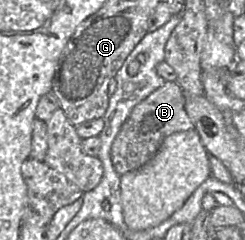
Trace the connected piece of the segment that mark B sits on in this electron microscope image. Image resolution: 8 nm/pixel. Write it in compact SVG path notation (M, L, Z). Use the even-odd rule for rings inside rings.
M166 82L134 107L111 147L112 164L119 176L138 170L147 164L166 137L194 128L186 112L185 101L186 97L179 84Z

